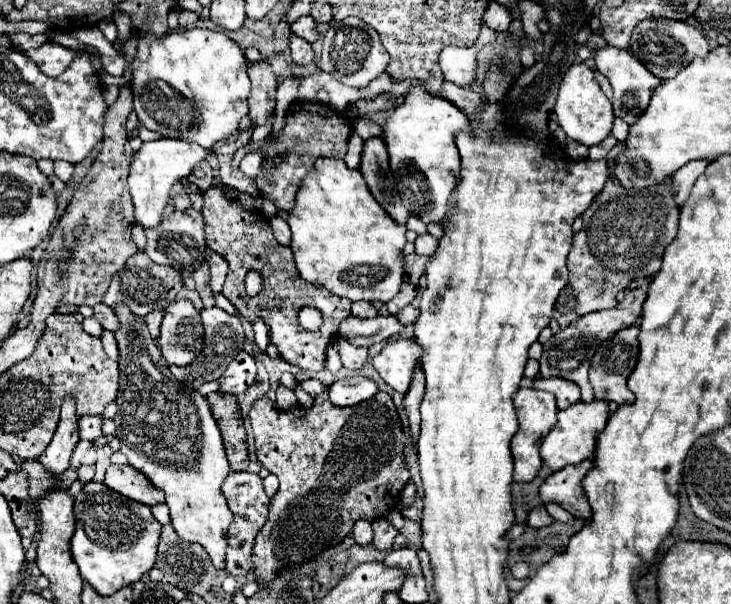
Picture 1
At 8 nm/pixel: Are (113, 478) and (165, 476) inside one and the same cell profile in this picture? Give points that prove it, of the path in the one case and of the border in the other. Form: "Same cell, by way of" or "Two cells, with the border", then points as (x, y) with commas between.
Two cells, with the border (129, 464), (136, 467), (137, 471), (144, 473), (157, 489), (165, 492), (166, 504)

